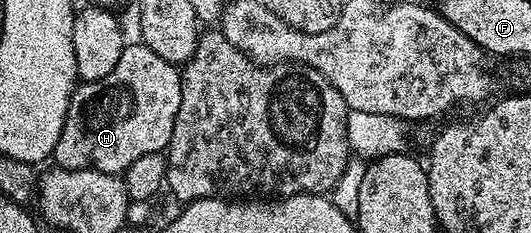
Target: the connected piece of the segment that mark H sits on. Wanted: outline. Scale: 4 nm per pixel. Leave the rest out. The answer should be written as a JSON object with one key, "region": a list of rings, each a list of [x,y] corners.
{"region":[[[140,41],[130,42],[124,49],[123,53],[119,57],[118,63],[115,65],[115,69],[111,69],[111,73],[107,73],[107,77],[103,77],[99,81],[91,81],[90,83],[82,82],[80,86],[76,88],[69,102],[69,108],[67,109],[67,117],[65,118],[65,124],[63,125],[63,133],[59,133],[59,141],[55,145],[51,159],[56,166],[66,167],[68,171],[102,171],[108,175],[120,176],[129,166],[135,161],[139,161],[139,157],[144,155],[156,155],[164,152],[169,146],[171,141],[171,133],[173,132],[173,126],[175,125],[175,117],[179,113],[179,101],[181,100],[181,71],[178,70],[174,64],[163,61],[163,57],[159,57],[159,53],[155,53],[146,47],[144,43]]]}

